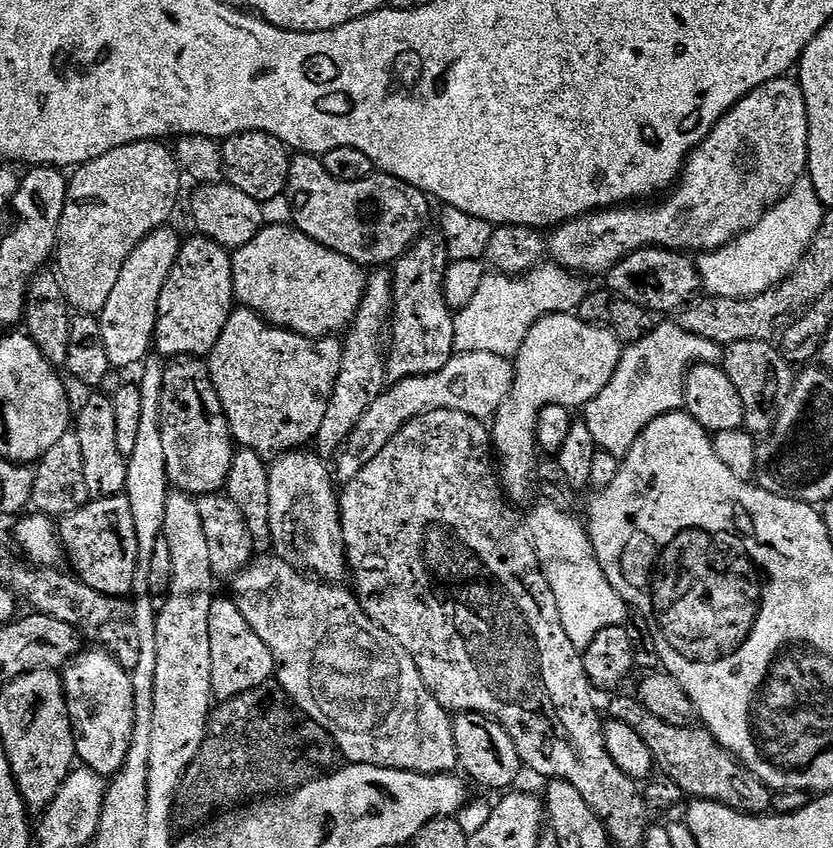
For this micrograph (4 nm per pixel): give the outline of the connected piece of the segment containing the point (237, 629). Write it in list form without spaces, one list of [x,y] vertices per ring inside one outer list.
[[[215,597],[211,610],[214,621],[214,640],[219,650],[218,658],[222,660],[222,666],[217,665],[211,672],[213,691],[217,695],[233,696],[244,693],[256,685],[267,683],[271,679],[272,673],[275,673],[276,659],[262,638],[254,632],[249,620],[242,618],[241,610],[237,608],[235,599]]]

